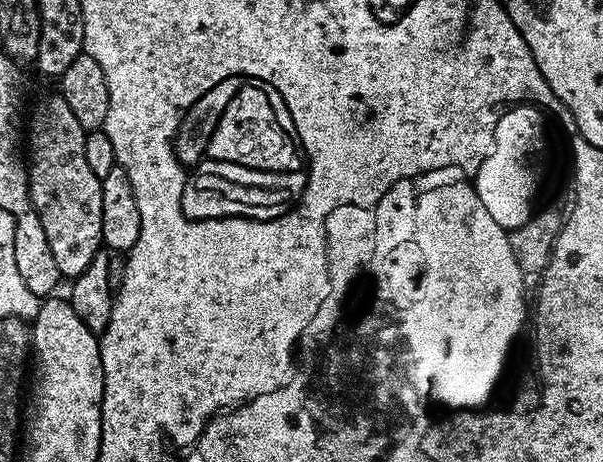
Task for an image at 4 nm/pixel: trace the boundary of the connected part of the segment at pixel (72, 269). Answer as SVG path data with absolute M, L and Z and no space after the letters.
M62 96L54 97L41 99L31 114L31 123L25 126L25 146L29 151L27 179L31 207L41 220L41 228L45 228L45 237L49 239L49 249L53 252L53 260L57 260L59 273L64 279L74 280L101 253L103 180L90 170L85 157L88 131L81 128L77 116L73 116Z

